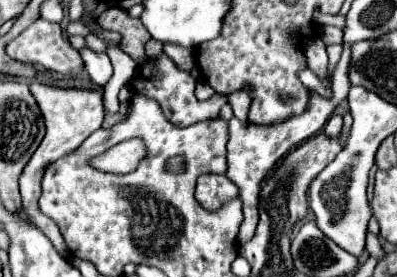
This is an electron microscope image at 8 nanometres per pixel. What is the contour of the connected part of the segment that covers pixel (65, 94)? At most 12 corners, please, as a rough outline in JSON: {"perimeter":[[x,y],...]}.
{"perimeter":[[31,83],[47,133],[21,175],[23,209],[65,255],[37,199],[45,169],[105,119],[99,91]]}

